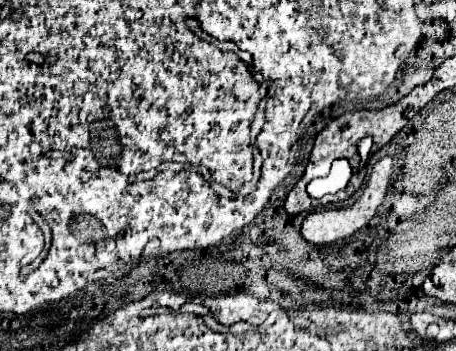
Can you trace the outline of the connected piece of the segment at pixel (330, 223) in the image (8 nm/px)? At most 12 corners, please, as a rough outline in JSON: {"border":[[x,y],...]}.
{"border":[[380,158],[352,208],[308,214],[302,236],[332,244],[372,220],[390,184],[392,158]]}

